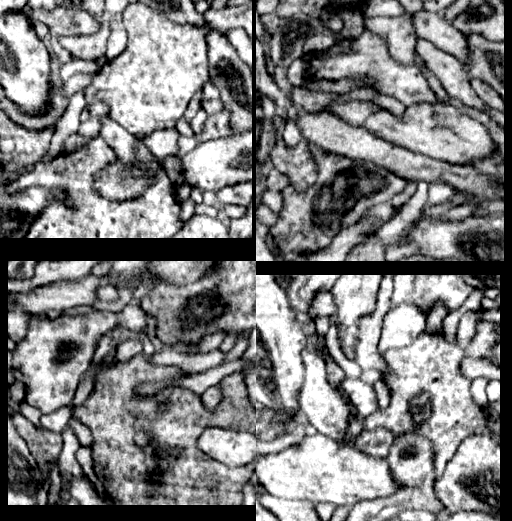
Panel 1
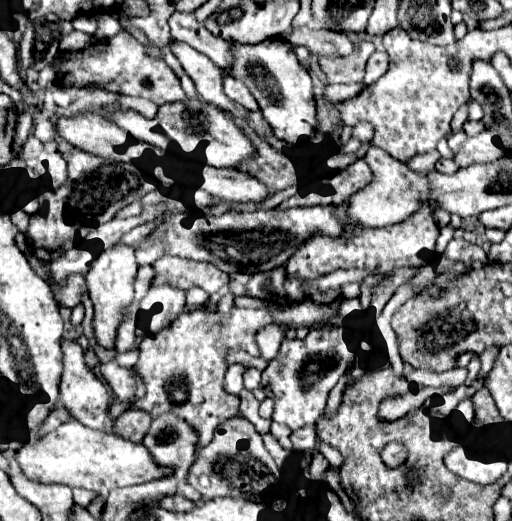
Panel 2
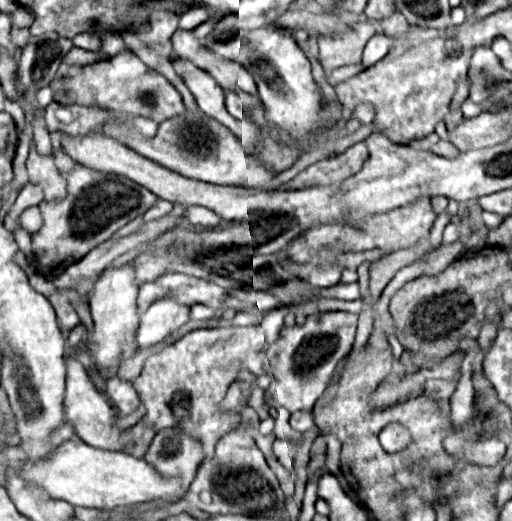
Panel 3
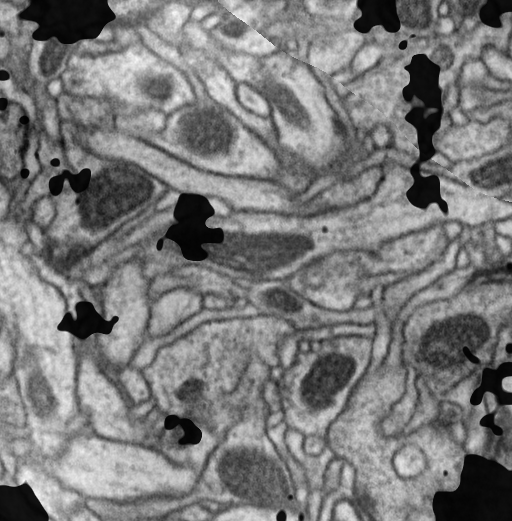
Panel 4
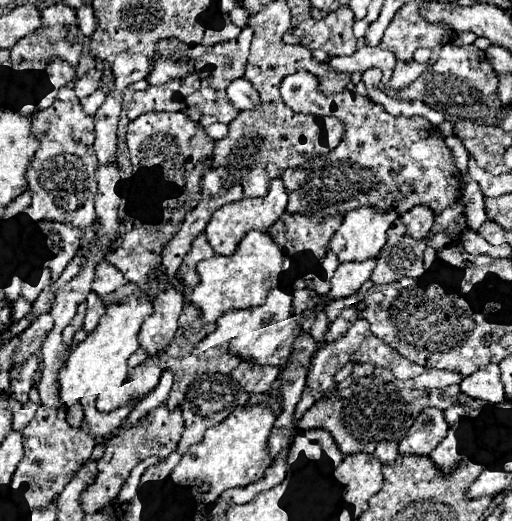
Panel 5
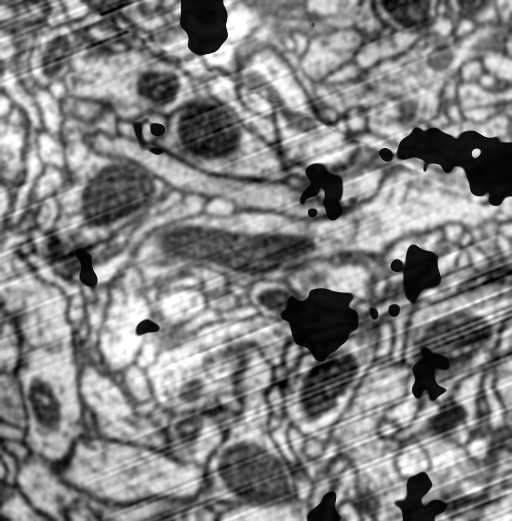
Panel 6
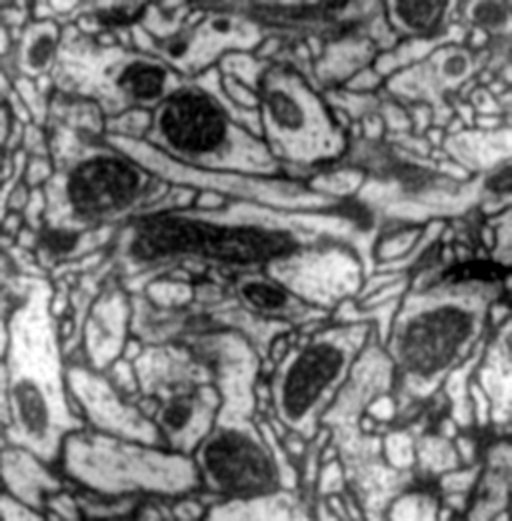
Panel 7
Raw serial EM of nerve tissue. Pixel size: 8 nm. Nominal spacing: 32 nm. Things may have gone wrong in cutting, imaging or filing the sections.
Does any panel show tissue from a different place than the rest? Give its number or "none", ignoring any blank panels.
5

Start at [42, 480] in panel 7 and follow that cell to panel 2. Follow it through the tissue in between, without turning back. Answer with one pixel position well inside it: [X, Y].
[54, 501]

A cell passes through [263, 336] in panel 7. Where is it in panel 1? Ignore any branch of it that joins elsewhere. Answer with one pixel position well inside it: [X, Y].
[430, 395]

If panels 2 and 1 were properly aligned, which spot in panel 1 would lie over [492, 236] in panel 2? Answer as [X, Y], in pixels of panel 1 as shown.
[231, 213]

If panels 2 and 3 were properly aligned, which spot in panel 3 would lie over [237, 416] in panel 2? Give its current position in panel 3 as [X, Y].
[239, 433]

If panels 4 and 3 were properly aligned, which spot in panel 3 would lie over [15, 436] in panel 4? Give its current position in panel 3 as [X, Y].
[4, 446]

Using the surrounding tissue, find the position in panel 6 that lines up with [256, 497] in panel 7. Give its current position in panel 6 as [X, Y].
[271, 505]

